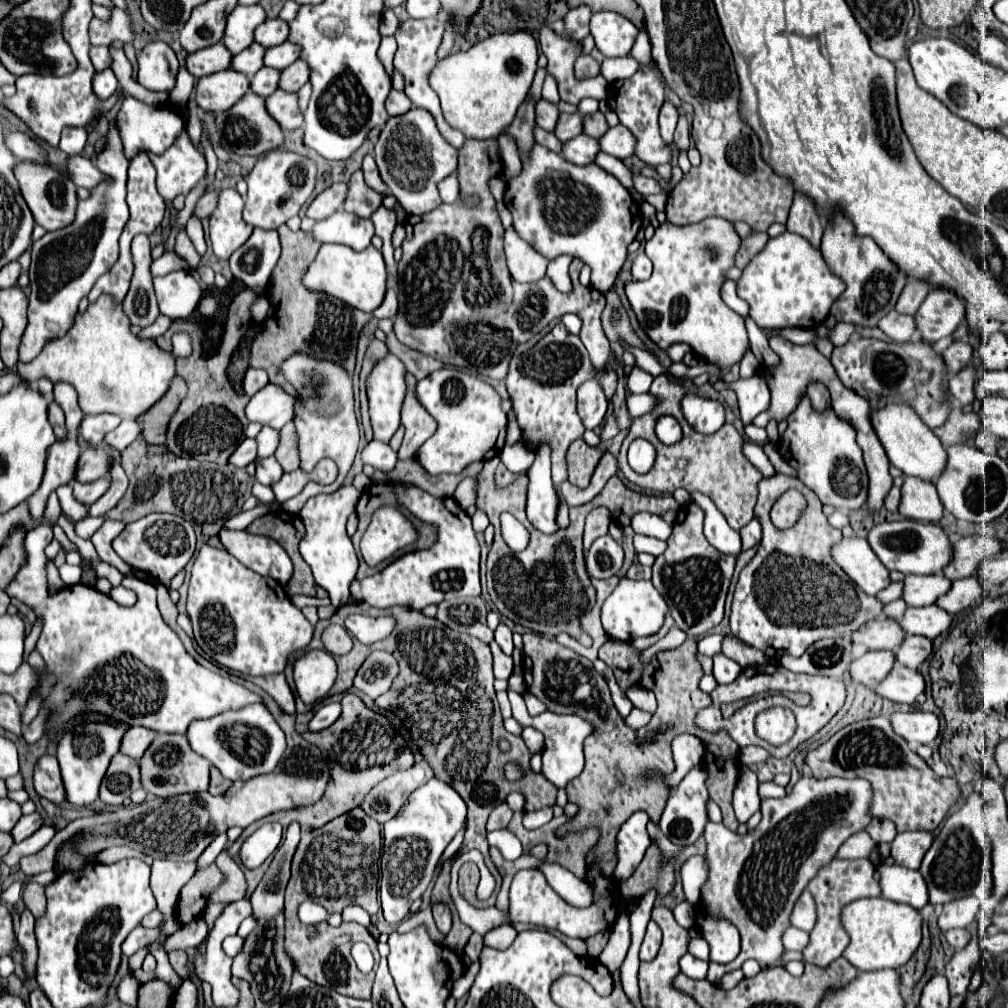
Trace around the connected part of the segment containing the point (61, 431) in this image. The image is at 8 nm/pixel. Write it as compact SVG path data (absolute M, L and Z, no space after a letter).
M51 401L51 403L49 403L49 421L51 421L53 429L55 429L57 439L59 439L59 441L61 441L61 439L65 439L65 435L67 435L65 415L63 415L63 409L61 409L55 401Z

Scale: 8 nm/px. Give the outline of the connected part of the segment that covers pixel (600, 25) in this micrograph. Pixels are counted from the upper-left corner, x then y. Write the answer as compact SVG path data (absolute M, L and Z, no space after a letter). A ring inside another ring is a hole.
M599 11L591 15L589 35L595 41L595 47L605 57L625 57L637 37L637 27L613 11Z

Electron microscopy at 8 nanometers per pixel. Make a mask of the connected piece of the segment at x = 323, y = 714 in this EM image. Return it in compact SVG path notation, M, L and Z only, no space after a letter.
M327 703L323 705L315 717L311 719L309 723L309 729L311 731L321 731L321 729L327 729L329 725L333 725L337 721L337 717L341 715L341 705L339 703Z

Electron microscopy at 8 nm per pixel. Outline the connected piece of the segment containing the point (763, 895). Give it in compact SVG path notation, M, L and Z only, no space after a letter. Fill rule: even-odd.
M805 775L783 799L761 801L763 817L753 831L737 835L723 823L709 821L705 825L709 879L701 897L713 915L729 919L741 933L741 953L727 965L709 963L709 983L717 983L747 959L759 961L763 969L777 967L777 957L783 951L781 933L789 927L789 913L797 897L813 879L817 867L827 865L851 833L871 823L871 797L871 785L865 779L815 779Z

